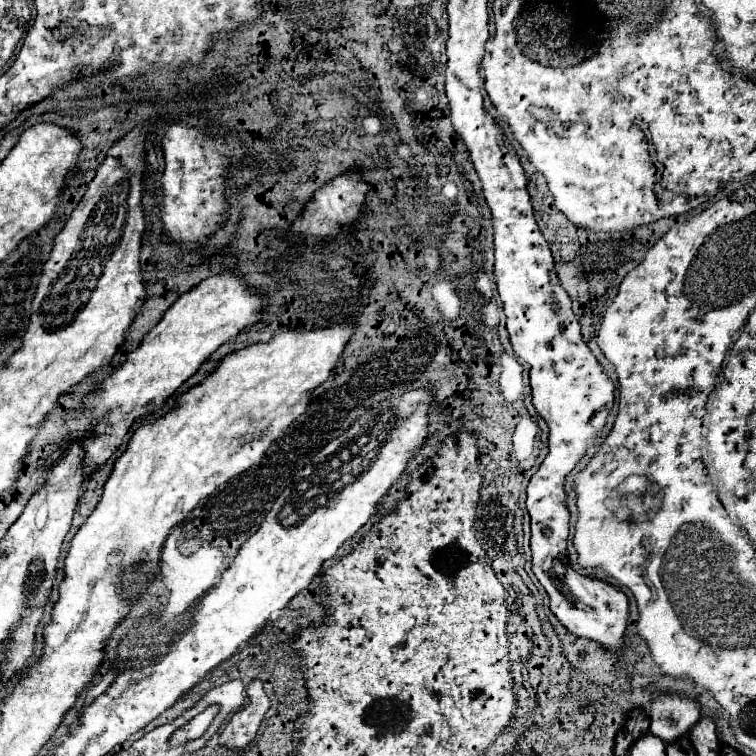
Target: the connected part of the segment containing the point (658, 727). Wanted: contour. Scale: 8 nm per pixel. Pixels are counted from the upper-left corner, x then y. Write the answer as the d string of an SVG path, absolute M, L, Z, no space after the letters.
M662 695L650 709L650 733L660 737L664 745L686 737L700 721L700 707L694 699Z

